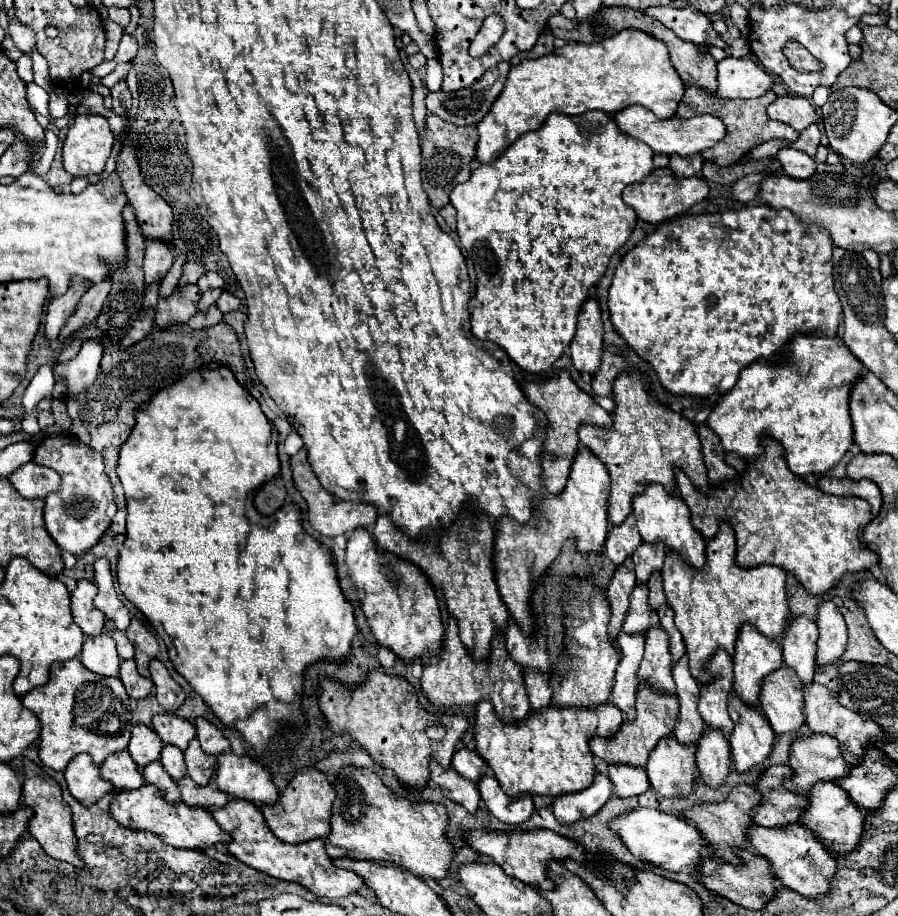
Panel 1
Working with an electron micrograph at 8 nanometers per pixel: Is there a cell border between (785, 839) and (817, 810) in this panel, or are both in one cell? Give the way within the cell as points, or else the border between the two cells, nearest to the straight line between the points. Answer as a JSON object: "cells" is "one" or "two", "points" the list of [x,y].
{"cells":"two","points":[[801,823],[811,828],[812,832],[816,833],[816,838],[823,841],[826,850],[836,857]]}

